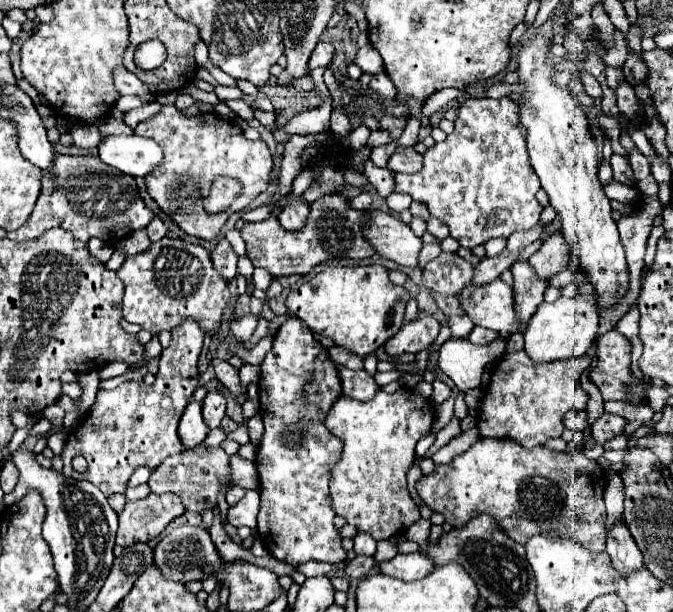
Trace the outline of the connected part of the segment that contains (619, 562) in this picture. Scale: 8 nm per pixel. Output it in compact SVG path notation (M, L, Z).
M623 521L609 531L607 553L611 555L613 567L623 575L629 575L631 571L639 571L639 567L643 567L643 555Z

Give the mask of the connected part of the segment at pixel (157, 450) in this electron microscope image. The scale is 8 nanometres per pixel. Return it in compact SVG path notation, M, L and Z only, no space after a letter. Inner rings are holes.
M185 319L171 331L171 335L171 345L161 353L159 371L153 385L137 385L137 381L127 381L113 391L97 391L95 405L87 411L81 423L69 431L69 439L61 453L65 465L63 475L91 481L103 491L105 497L111 497L113 493L125 493L127 481L137 467L155 469L165 457L185 449L177 435L177 425L199 385L197 359L203 345L203 331L197 321ZM75 455L83 455L87 459L89 469L85 473L73 471L71 459Z

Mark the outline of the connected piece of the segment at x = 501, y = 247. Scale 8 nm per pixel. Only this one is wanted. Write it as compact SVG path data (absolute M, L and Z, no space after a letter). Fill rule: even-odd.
M489 239L485 243L485 249L487 249L487 257L495 257L495 255L501 255L507 247L507 239Z

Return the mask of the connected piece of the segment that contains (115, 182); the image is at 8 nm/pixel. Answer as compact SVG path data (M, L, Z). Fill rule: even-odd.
M55 153L55 183L59 183L59 187L51 183L51 175L47 175L47 171L41 171L41 175L41 193L33 213L17 231L7 235L13 241L37 239L51 227L73 229L73 235L77 239L85 239L85 243L91 237L107 241L107 233L113 239L125 239L131 231L143 229L155 217L141 201L135 179L105 165L97 155L75 157Z

